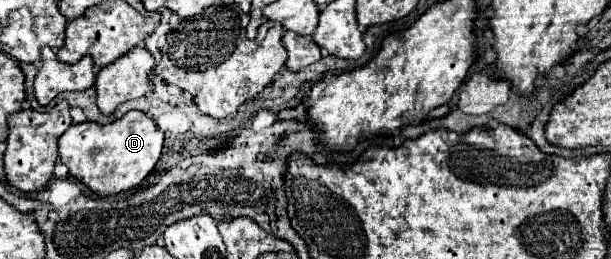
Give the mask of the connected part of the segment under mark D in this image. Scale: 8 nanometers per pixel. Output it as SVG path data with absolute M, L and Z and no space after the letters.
M129 111L109 125L97 125L91 121L71 125L59 137L61 163L67 165L75 179L83 181L99 195L115 195L137 187L153 171L161 157L161 147L163 133L157 129L155 121L141 111Z

